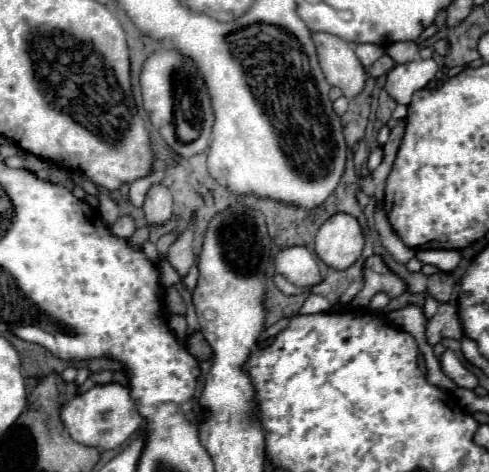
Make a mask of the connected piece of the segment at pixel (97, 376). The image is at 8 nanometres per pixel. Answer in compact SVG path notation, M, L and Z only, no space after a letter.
M101 370L101 372L95 372L95 374L91 374L91 376L81 384L79 392L87 392L87 390L93 388L95 384L107 384L111 378L113 378L113 370Z

